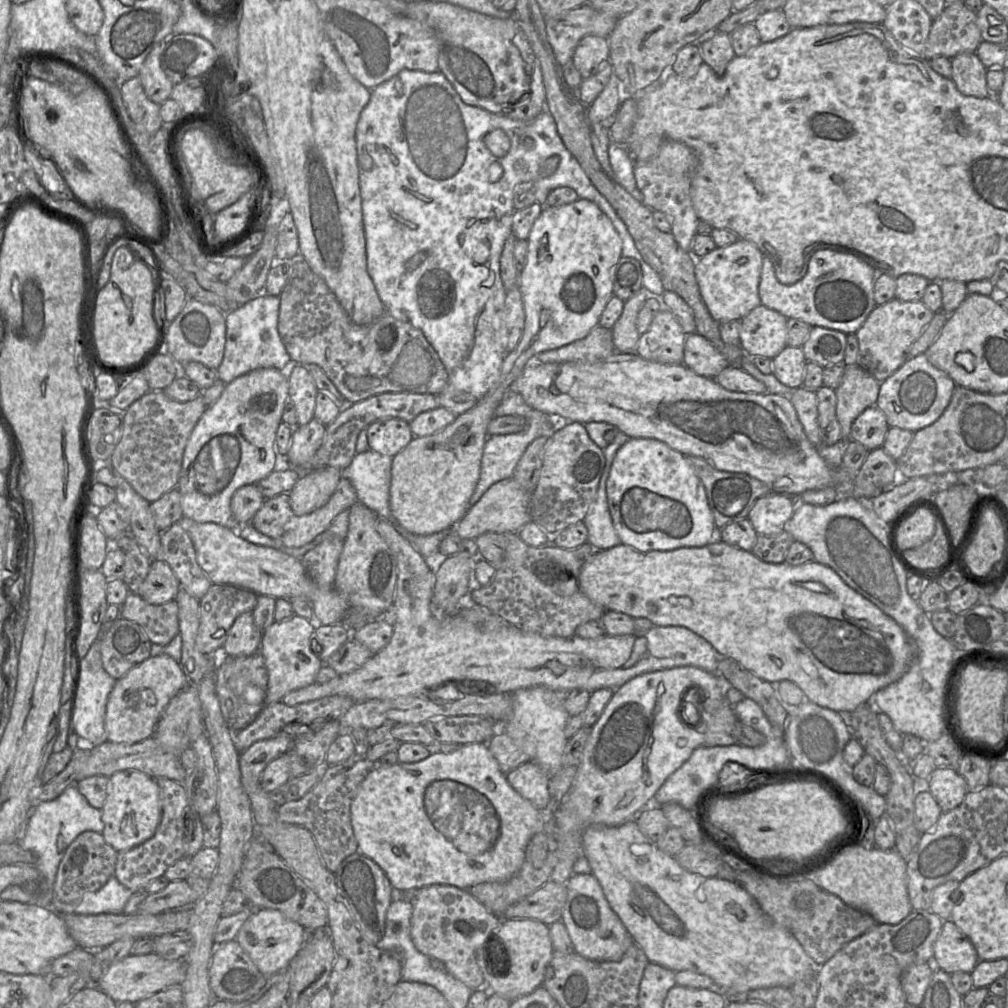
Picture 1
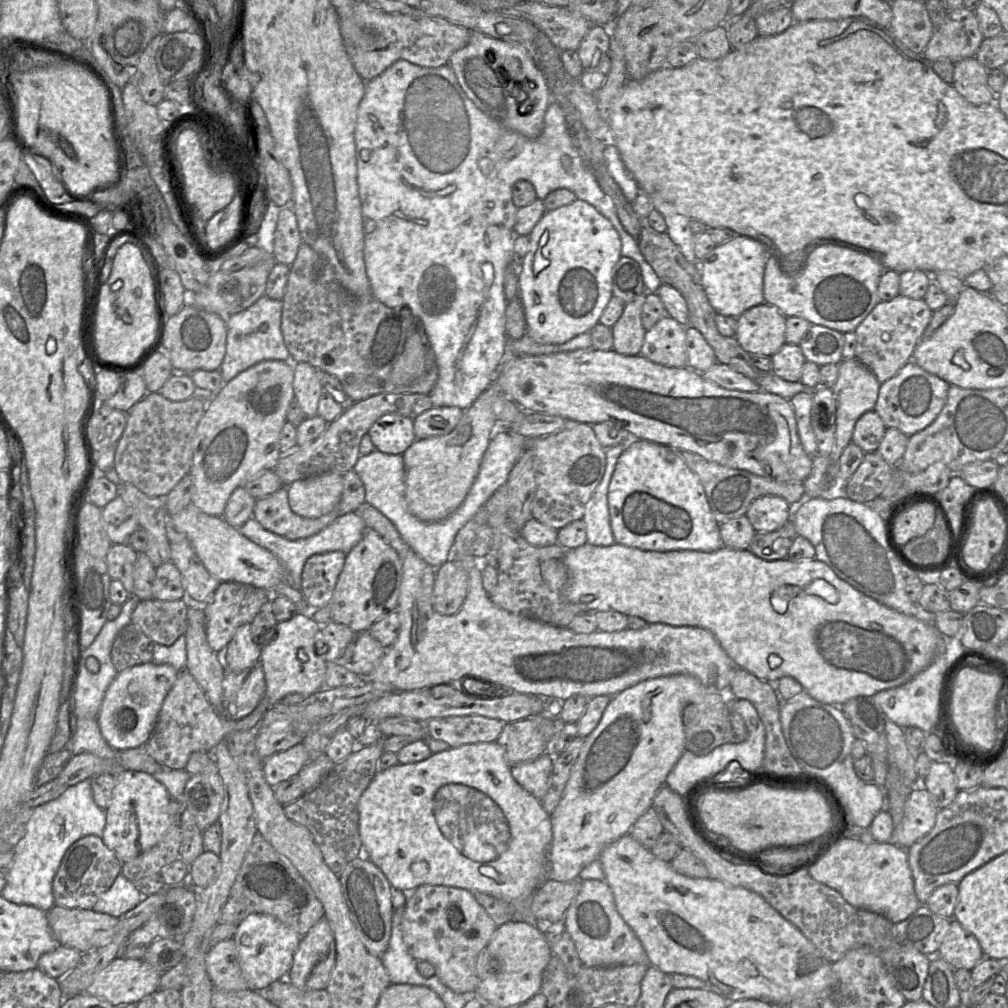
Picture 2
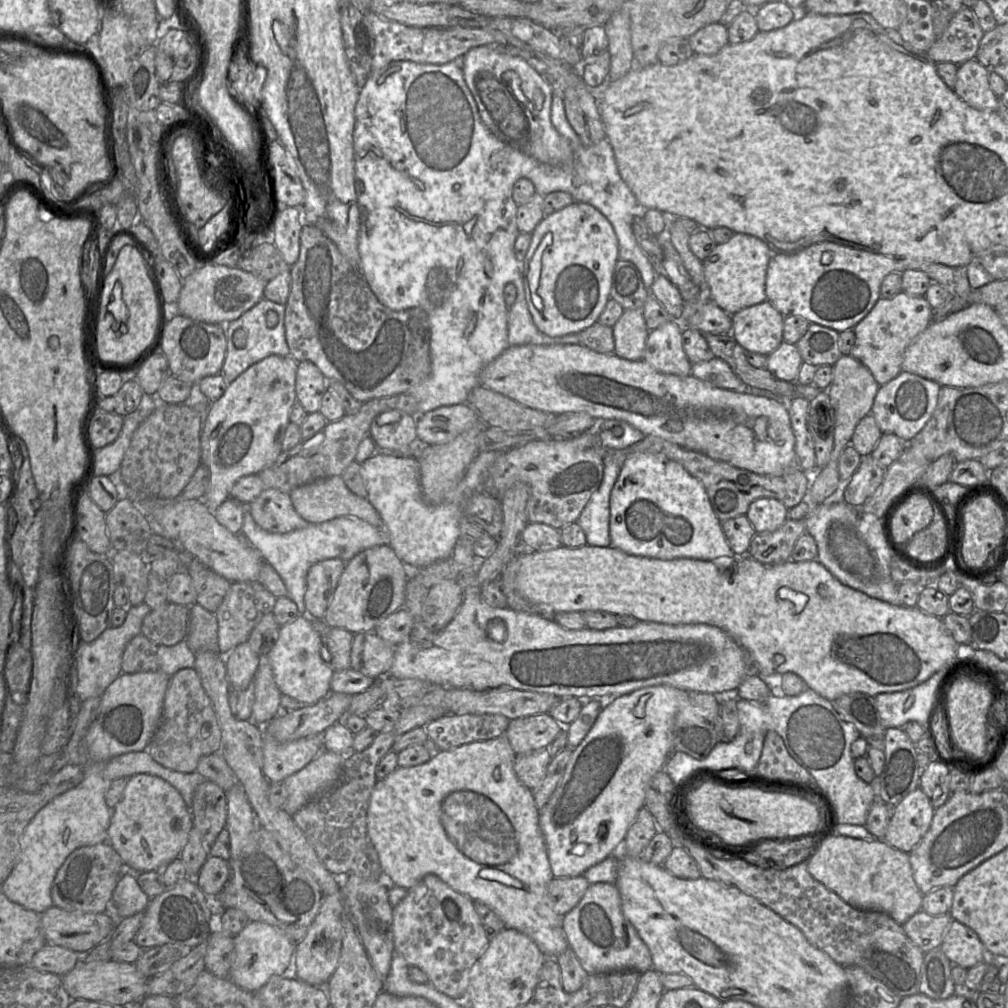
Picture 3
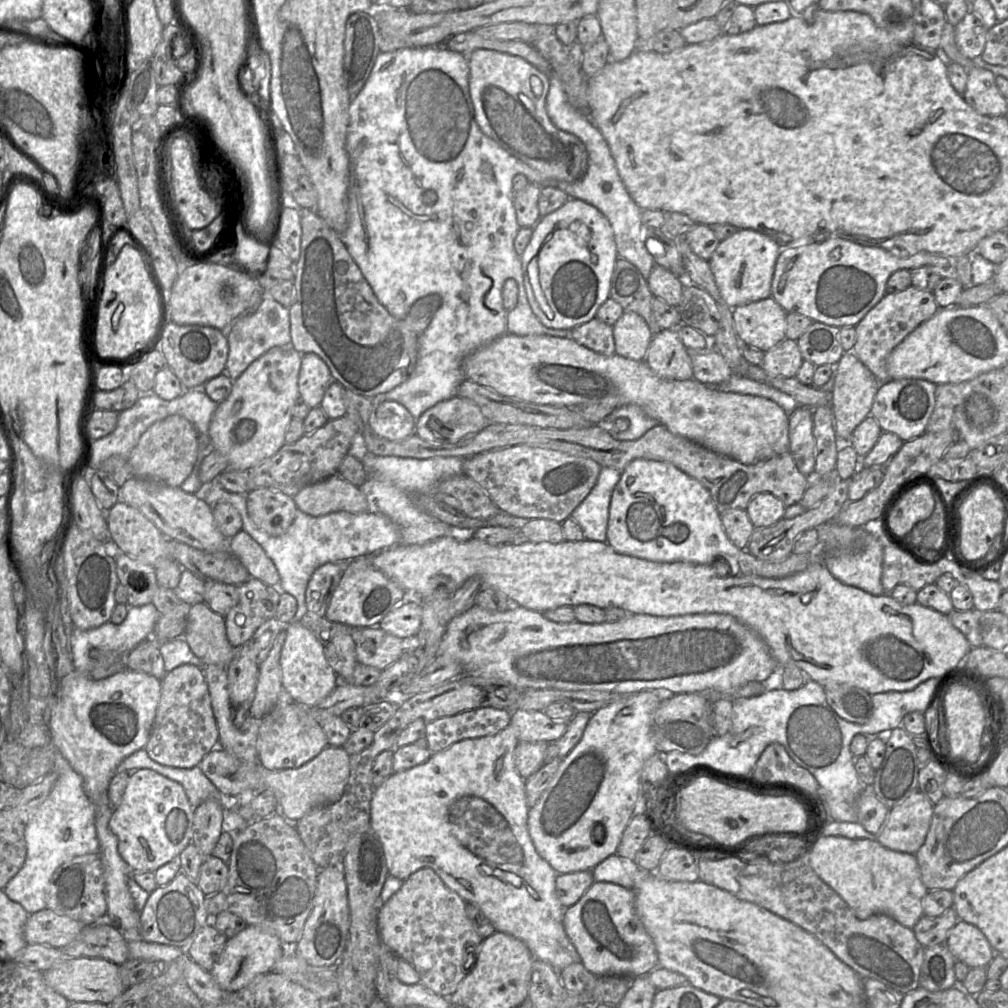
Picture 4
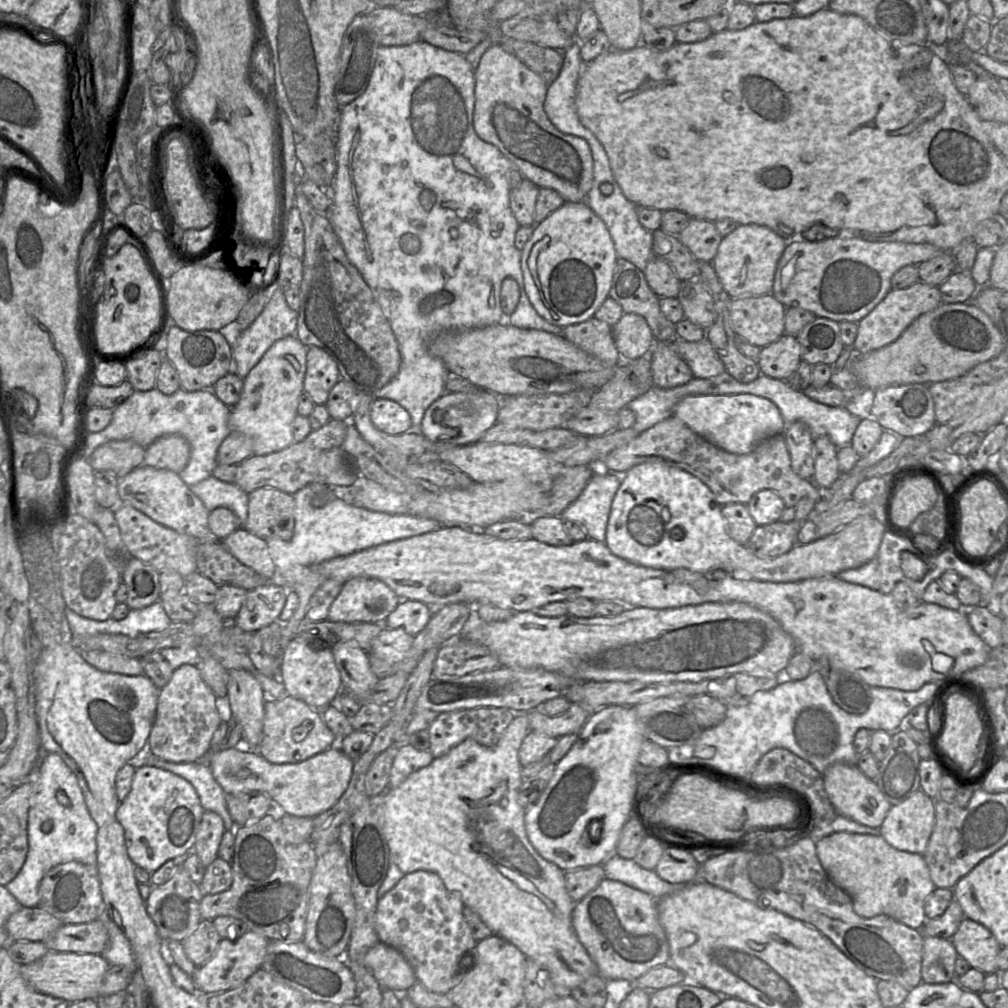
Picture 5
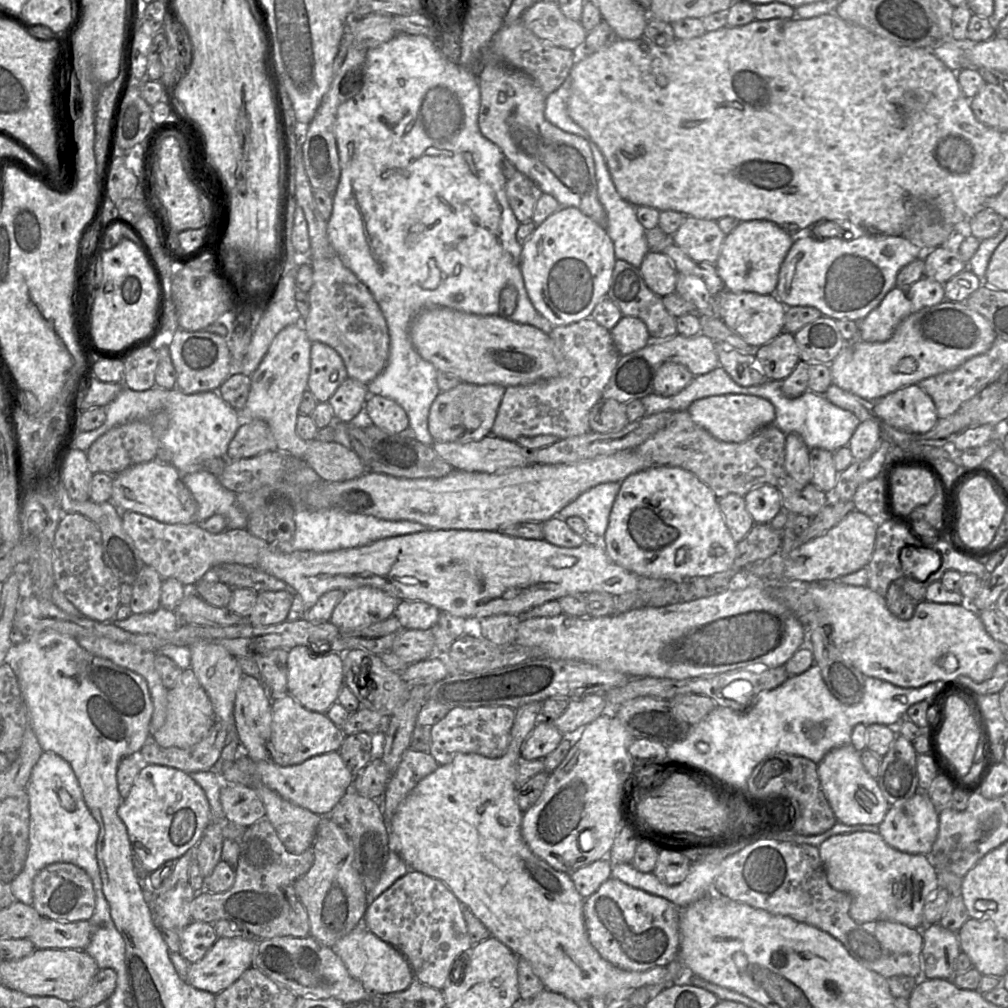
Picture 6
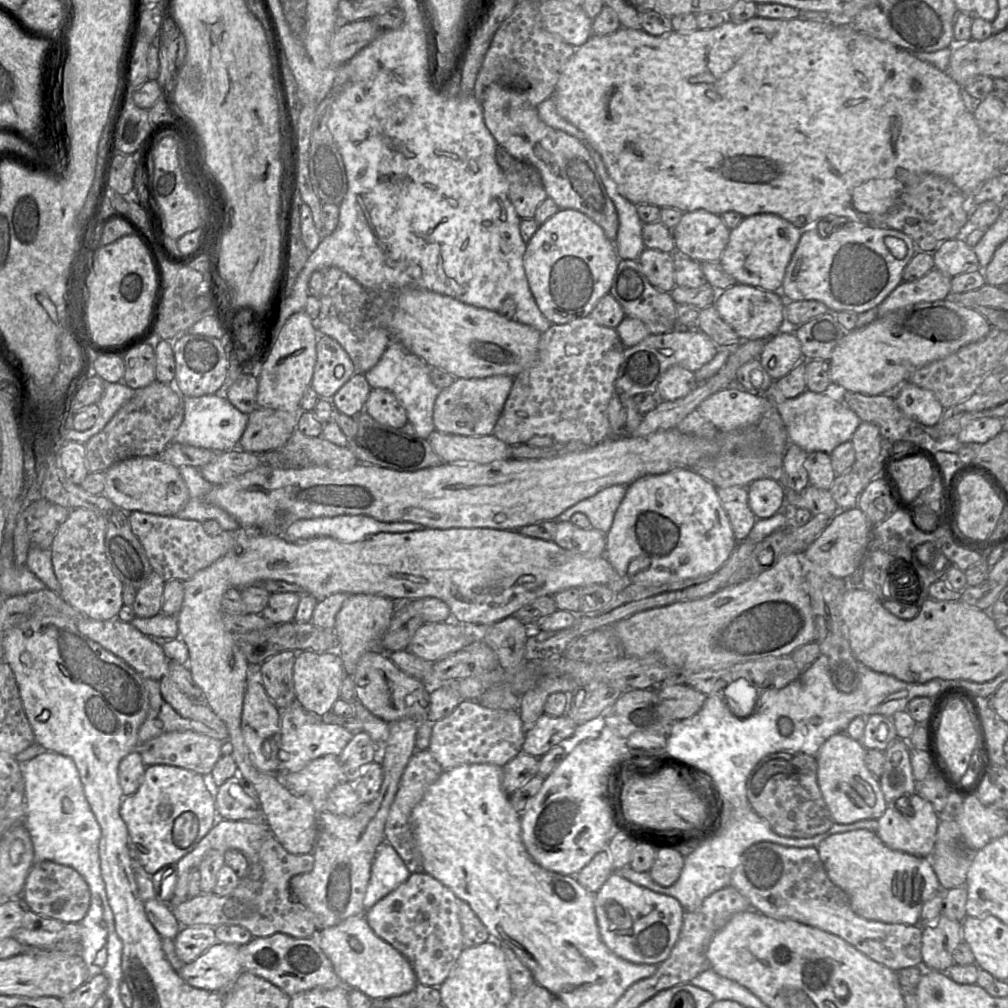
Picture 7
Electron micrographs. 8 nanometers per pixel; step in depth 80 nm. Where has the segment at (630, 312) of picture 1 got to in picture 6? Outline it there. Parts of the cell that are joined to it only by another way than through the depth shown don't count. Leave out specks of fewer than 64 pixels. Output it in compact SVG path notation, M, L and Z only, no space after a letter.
M623 315L610 332L620 355L640 350L652 341L646 324L634 316Z

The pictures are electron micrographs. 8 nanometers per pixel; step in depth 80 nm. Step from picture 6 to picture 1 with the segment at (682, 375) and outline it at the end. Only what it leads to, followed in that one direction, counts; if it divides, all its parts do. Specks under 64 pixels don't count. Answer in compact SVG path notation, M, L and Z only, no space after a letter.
M662 307L648 330L640 335L635 352L650 361L682 363L686 336L671 311Z

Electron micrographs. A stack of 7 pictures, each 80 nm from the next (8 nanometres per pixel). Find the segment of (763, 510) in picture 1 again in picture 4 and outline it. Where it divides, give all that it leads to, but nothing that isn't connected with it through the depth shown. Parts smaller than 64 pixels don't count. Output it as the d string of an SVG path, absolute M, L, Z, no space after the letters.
M771 493L756 494L748 503L746 513L755 529L765 528L780 521L786 506Z

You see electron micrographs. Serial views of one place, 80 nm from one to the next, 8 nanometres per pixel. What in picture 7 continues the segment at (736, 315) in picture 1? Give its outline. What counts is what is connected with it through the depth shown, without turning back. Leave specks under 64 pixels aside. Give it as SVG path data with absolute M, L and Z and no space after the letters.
M760 213L748 216L730 230L729 241L719 262L736 283L771 292L780 291L786 268L801 235L801 229L778 215Z

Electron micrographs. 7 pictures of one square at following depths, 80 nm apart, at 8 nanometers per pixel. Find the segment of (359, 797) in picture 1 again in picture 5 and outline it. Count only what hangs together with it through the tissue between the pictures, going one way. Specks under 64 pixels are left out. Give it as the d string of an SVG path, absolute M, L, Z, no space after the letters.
M516 713L514 720L495 746L486 747L472 738L467 738L453 747L447 754L434 758L431 764L410 774L397 788L385 791L382 829L389 847L389 862L395 863L404 874L417 870L438 874L445 887L449 891L458 892L464 905L471 907L491 929L493 934L507 940L516 946L528 959L532 959L546 968L557 990L559 992L569 992L570 994L573 988L580 985L590 976L597 974L597 967L580 943L572 925L572 912L577 902L573 901L567 893L565 887L566 871L559 868L555 863L544 859L533 847L526 832L526 808L518 800L518 791L523 782L519 749L529 731L530 725L527 713Z

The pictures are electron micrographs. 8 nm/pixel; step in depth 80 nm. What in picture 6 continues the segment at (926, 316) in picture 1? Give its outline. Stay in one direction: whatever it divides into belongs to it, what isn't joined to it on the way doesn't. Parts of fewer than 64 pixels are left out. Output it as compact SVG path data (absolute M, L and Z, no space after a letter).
M923 277L917 282L891 289L881 303L873 309L862 321L854 321L860 329L859 338L865 342L886 342L888 341L897 326L909 315L920 311L925 307L935 306L945 300L944 284L941 284L929 277Z

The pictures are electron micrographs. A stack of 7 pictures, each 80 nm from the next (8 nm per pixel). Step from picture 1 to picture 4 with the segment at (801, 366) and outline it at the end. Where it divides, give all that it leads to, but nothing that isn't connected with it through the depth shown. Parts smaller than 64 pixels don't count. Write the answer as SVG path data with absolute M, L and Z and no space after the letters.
M785 338L772 349L764 352L761 368L771 376L793 378L803 358L795 340Z

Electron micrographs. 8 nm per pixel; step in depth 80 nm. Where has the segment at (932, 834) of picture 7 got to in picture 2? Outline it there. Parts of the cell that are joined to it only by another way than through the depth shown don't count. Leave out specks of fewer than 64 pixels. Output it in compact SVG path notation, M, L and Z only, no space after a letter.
M927 789L913 790L904 806L904 816L892 833L892 842L909 848L935 825L938 807Z

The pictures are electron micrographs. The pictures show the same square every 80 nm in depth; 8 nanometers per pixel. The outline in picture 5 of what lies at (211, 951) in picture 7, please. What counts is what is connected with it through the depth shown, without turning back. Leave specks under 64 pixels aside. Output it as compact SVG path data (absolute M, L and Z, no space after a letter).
M250 930L235 940L222 938L214 955L205 964L196 968L191 979L203 995L237 988L262 967L269 942L263 935Z

